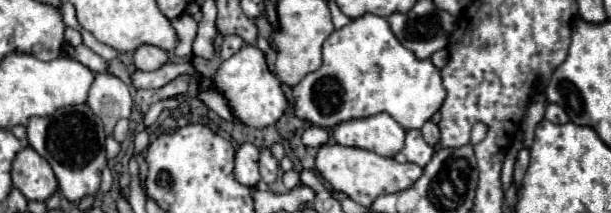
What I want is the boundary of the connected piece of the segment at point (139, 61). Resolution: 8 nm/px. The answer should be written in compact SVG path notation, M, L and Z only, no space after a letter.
M141 45L133 57L135 67L141 71L155 71L161 65L165 65L167 61L169 61L167 53L155 45Z

